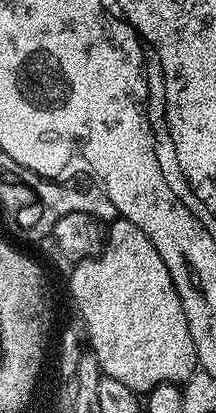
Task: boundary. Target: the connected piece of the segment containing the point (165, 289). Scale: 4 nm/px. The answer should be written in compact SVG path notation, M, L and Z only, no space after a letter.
M122 219L110 222L98 256L80 260L74 267L71 297L83 312L81 324L87 330L87 339L95 352L102 376L118 379L140 395L147 395L158 385L174 385L194 378L197 358L193 335L189 335L189 323L185 319L183 300L169 275L169 267L165 267L165 259L157 255L157 247L153 247L149 235L145 235L137 223Z

